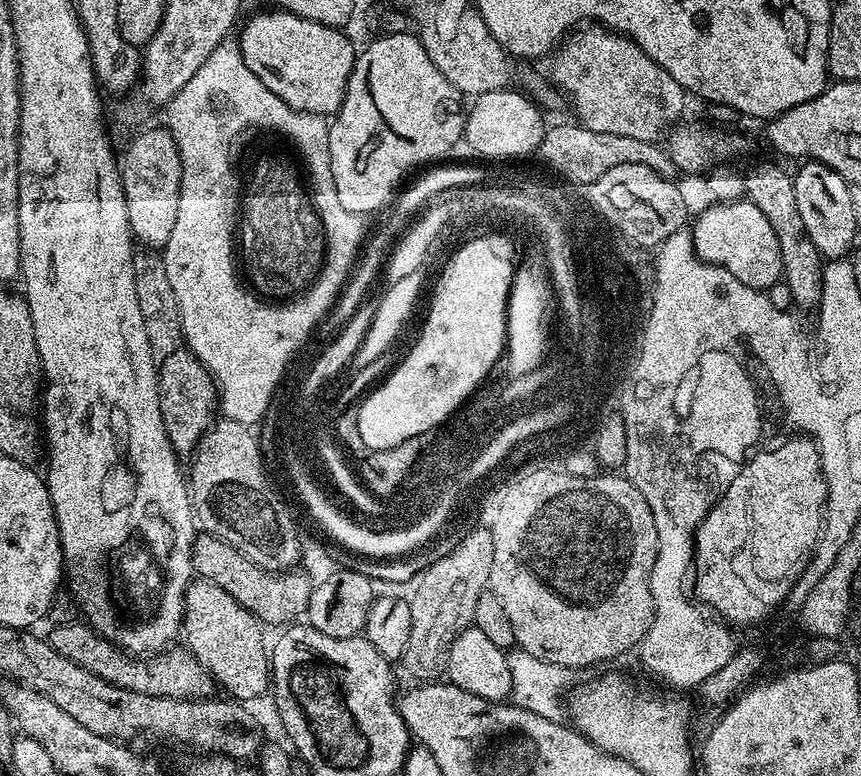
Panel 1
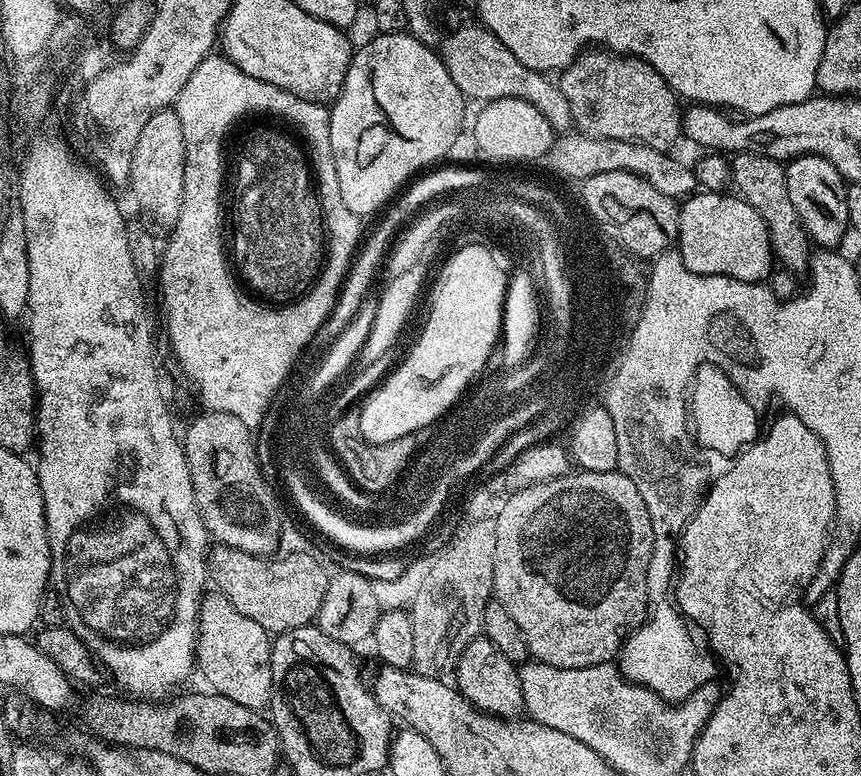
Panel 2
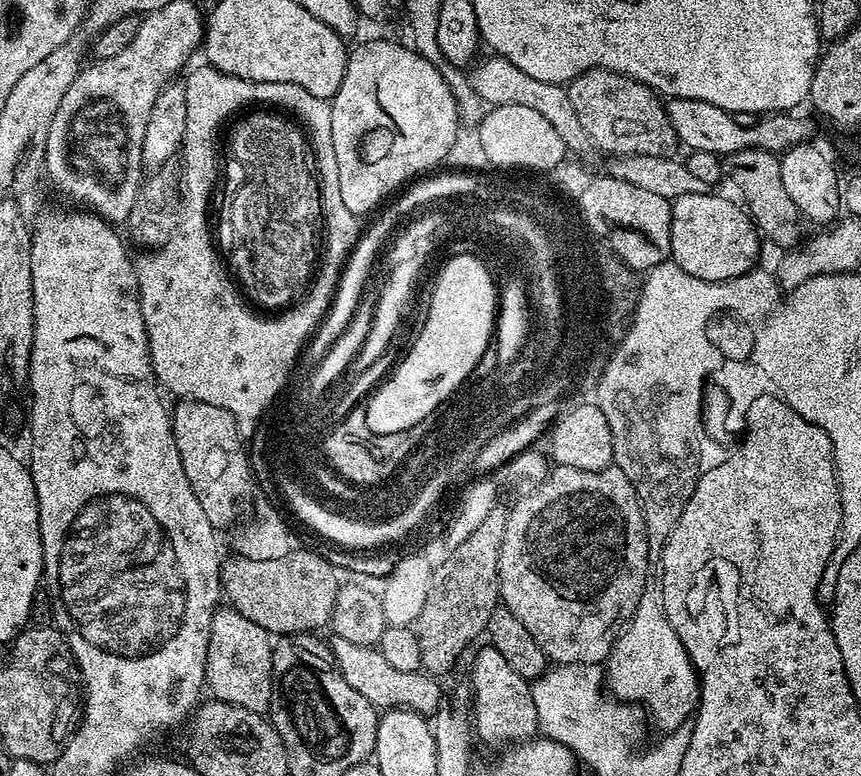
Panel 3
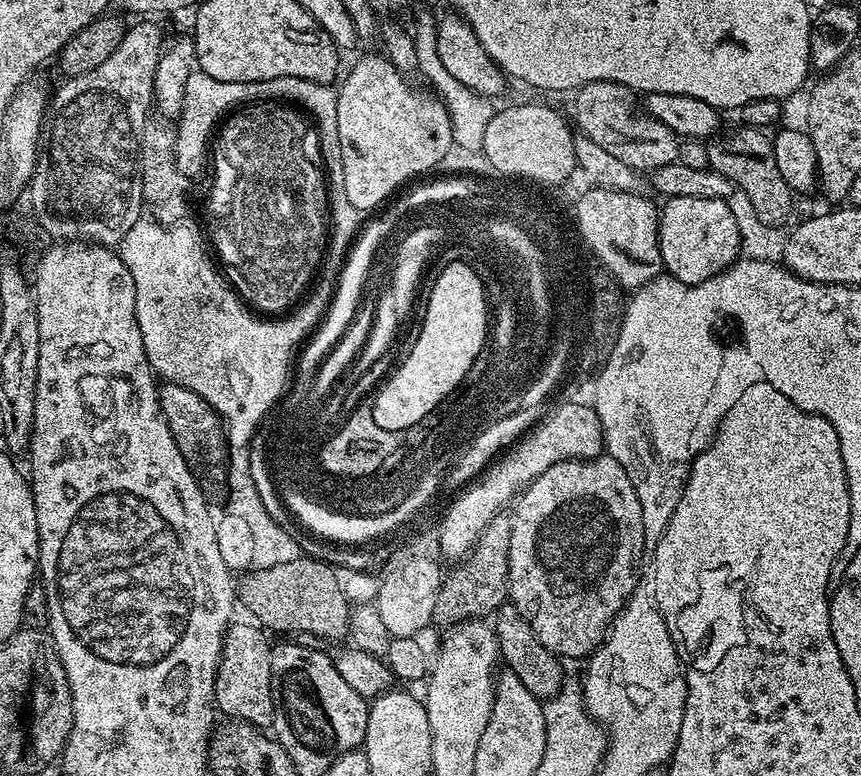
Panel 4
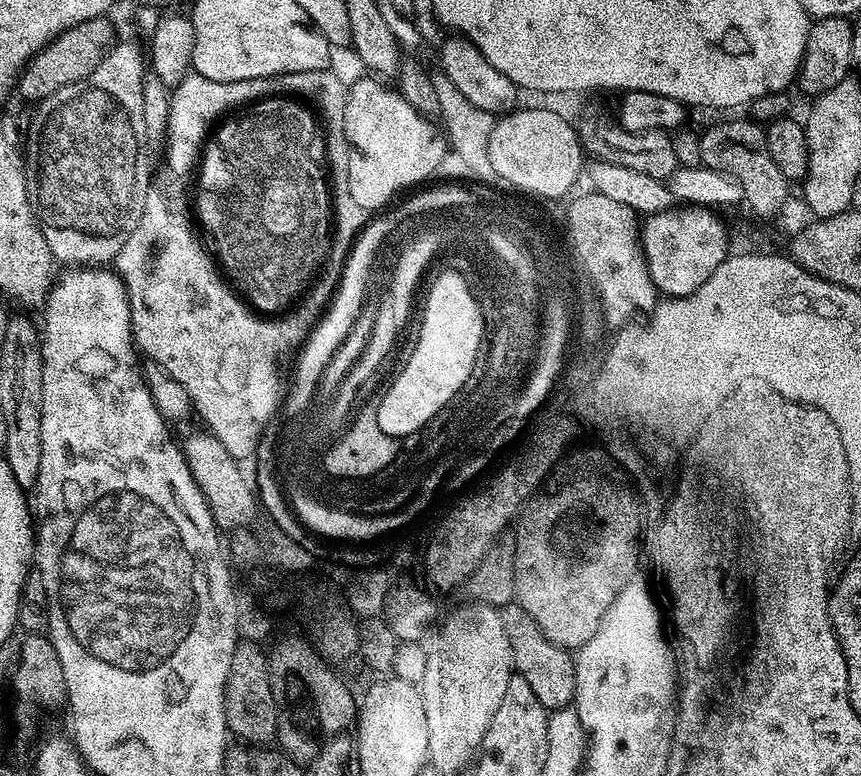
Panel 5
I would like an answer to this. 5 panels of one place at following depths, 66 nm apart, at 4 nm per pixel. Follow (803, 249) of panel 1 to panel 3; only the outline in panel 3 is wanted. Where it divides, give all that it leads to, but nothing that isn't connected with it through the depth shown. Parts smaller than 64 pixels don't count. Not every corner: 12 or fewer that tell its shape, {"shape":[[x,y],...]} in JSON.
{"shape":[[761,148],[723,157],[761,237],[797,247],[802,217],[780,156]]}

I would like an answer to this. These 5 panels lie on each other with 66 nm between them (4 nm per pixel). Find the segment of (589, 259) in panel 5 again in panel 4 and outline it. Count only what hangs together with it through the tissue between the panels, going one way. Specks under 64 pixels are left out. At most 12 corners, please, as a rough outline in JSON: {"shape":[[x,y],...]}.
{"shape":[[595,186],[575,201],[587,251],[624,290],[661,275],[657,205]]}

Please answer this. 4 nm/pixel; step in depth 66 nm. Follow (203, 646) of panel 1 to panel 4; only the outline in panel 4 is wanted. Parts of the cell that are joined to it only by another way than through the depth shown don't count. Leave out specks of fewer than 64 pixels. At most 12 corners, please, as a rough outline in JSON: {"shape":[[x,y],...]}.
{"shape":[[263,627],[224,634],[216,707],[272,723],[274,644]]}

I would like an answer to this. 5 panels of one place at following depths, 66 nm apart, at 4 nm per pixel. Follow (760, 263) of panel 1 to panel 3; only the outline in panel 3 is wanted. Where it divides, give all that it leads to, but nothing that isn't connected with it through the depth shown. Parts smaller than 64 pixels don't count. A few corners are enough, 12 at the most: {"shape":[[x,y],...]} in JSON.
{"shape":[[735,199],[671,201],[670,260],[694,278],[757,267],[762,237]]}

